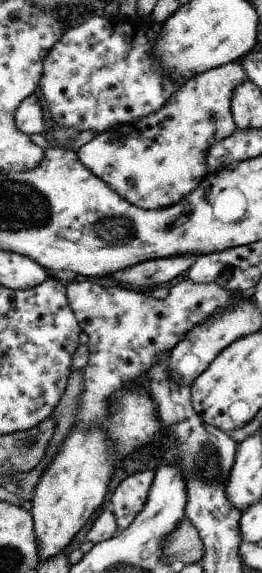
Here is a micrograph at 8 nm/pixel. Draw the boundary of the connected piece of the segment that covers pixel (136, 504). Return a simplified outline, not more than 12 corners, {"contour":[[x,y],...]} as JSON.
{"contour":[[139,471],[111,496],[119,532],[143,510],[155,473]]}

